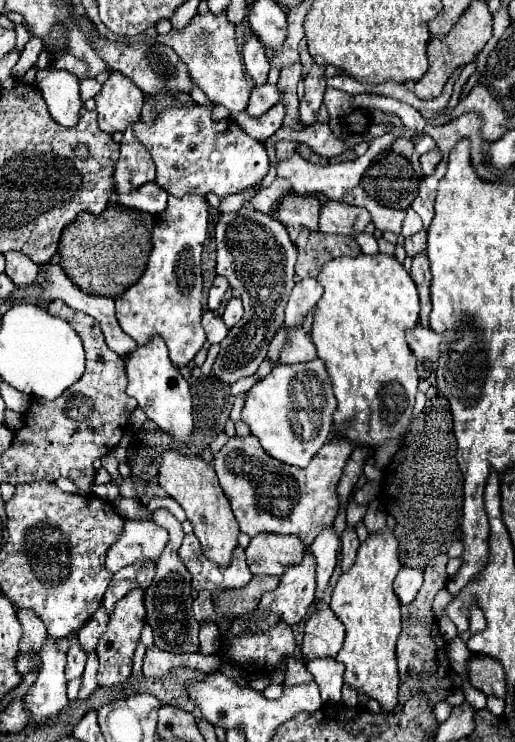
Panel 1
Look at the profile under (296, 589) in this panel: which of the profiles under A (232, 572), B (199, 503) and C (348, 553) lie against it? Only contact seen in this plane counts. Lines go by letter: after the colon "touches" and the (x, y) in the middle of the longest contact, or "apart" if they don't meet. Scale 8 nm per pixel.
A: apart
B: apart
C: apart

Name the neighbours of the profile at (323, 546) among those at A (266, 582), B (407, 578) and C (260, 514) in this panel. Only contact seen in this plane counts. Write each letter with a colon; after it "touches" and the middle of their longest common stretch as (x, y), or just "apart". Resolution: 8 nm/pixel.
A: apart
B: apart
C: touches (318, 533)

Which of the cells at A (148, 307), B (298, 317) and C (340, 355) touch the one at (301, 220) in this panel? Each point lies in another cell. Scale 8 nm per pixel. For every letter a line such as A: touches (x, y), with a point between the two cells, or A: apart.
A: apart
B: apart
C: apart

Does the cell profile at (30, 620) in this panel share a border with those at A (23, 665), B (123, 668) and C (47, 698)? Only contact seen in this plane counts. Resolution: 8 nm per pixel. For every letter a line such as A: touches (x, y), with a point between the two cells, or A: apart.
A: touches (29, 652)
B: apart
C: touches (42, 643)

